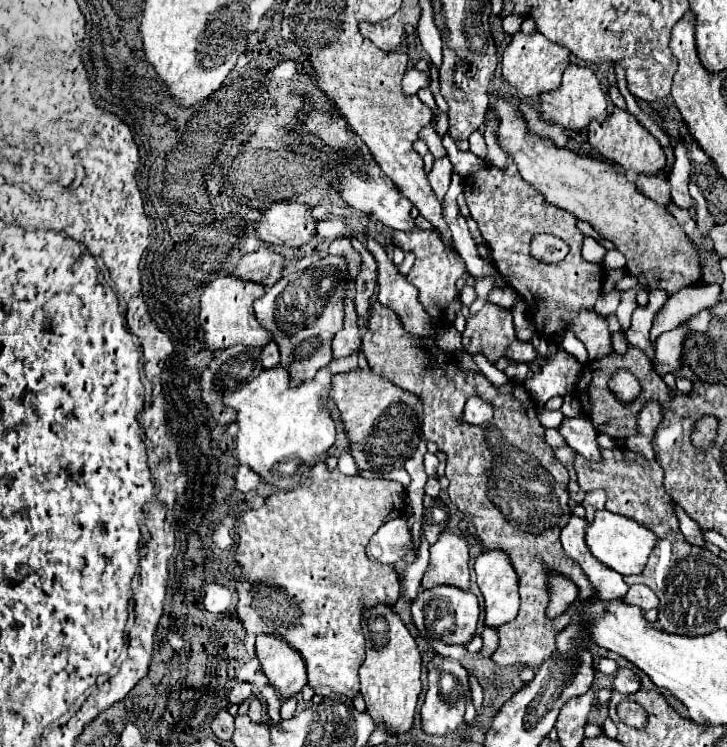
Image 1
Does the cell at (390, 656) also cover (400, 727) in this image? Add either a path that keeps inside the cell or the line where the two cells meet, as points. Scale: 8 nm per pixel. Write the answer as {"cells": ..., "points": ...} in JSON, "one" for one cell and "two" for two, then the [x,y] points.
{"cells":"one","points":[[396,692]]}

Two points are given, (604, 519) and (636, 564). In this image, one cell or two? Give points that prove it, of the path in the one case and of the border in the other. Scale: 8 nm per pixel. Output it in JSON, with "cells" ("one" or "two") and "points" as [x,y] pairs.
{"cells":"one","points":[[619,542]]}

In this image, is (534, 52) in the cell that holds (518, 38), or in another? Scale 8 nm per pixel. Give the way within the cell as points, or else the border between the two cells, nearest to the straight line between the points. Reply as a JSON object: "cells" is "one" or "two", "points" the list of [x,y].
{"cells":"one","points":[[530,42]]}

